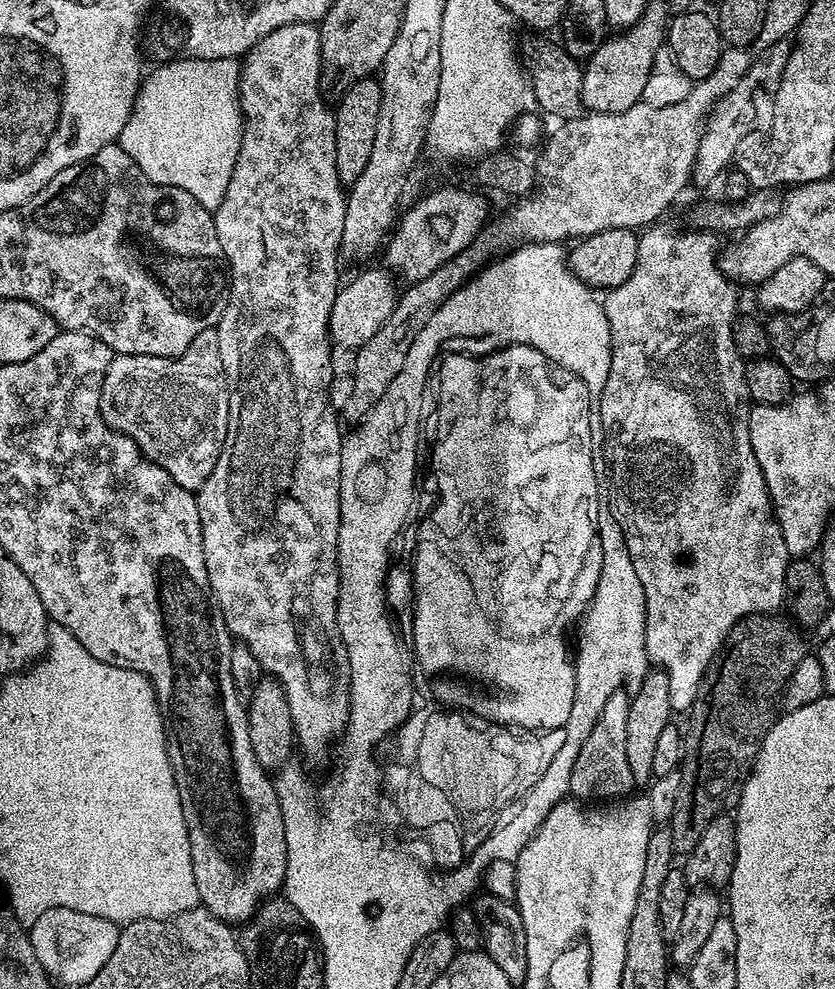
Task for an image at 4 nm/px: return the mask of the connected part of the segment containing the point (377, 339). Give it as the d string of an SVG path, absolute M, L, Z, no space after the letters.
M725 47L718 58L718 66L714 66L714 70L705 80L695 81L690 94L686 94L686 98L674 106L650 106L641 102L630 106L630 110L622 110L622 114L588 112L575 116L572 120L557 123L557 128L549 136L547 133L539 149L540 157L534 160L536 187L527 196L517 199L513 203L516 205L505 216L498 217L496 221L493 219L481 228L480 235L466 250L450 258L450 262L438 266L434 274L409 283L408 289L399 293L393 313L382 324L382 328L368 342L356 349L357 361L351 374L354 394L350 394L350 402L346 402L342 409L343 423L355 426L366 414L370 414L370 410L374 410L382 394L388 392L390 382L394 382L398 370L402 370L402 362L406 362L410 342L417 340L418 330L422 330L422 326L430 322L432 315L440 309L445 300L449 300L463 284L472 279L477 270L483 268L497 254L503 254L527 243L555 244L565 242L564 240L572 242L577 238L602 234L602 230L644 230L655 225L659 221L656 219L679 198L680 191L690 184L701 131L711 117L716 103L727 92L734 90L738 82L742 82L746 70L753 62L753 57L747 56L748 54L742 48Z

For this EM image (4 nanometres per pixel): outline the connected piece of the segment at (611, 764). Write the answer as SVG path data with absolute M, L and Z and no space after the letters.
M619 690L612 693L585 741L575 749L574 770L570 774L569 786L569 793L573 797L585 802L600 802L605 798L624 798L633 791L630 761L626 759L626 718L629 699L627 691Z

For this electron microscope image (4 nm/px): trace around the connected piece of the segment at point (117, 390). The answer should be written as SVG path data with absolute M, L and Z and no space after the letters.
M215 328L202 330L180 356L113 355L100 387L100 413L109 428L135 440L141 453L152 463L162 465L178 486L193 494L199 492L222 454L230 414L228 381L224 379Z

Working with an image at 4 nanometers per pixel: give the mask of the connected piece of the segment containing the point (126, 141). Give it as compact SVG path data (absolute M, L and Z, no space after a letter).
M169 60L172 60L169 64L143 77L118 143L120 149L134 158L146 178L155 184L186 190L186 194L194 194L204 208L215 210L226 194L226 186L230 186L230 174L234 174L234 162L244 133L244 112L240 108L240 64L236 60Z

